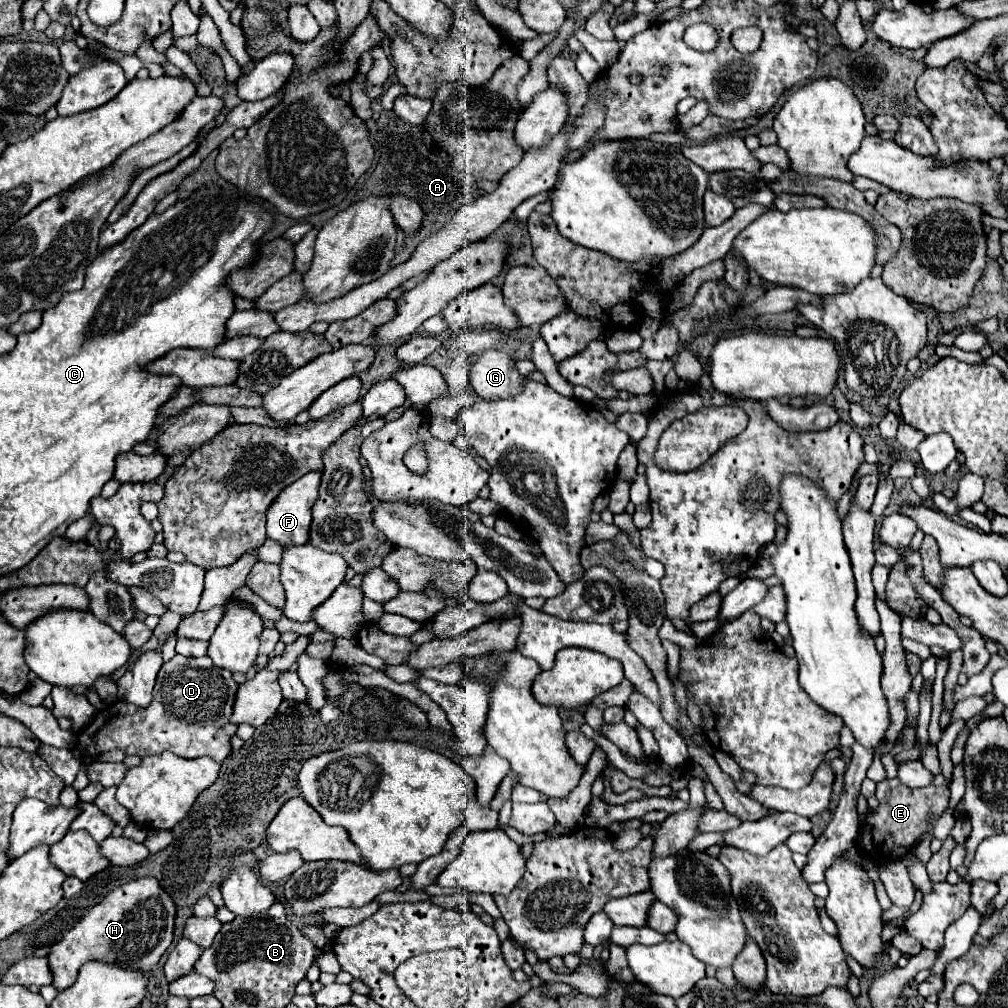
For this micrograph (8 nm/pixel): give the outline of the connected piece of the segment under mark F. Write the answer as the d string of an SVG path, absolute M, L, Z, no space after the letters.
M320 473L304 475L304 479L292 483L280 493L280 499L268 509L268 537L280 543L282 547L306 545L310 523L312 523L312 505L318 499Z

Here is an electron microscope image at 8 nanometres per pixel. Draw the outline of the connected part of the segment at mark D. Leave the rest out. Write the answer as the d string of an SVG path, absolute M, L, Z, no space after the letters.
M174 655L158 673L152 705L142 709L124 701L114 703L80 731L78 751L122 749L140 757L146 757L148 751L172 751L188 759L208 755L222 763L232 751L230 739L238 729L238 725L230 723L236 691L238 683L232 679L232 673L218 669L212 659Z

